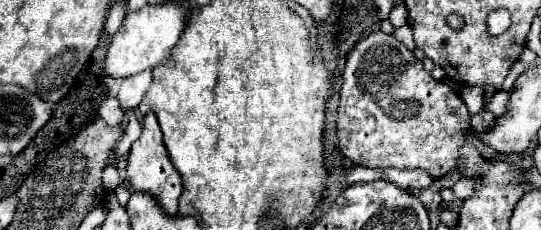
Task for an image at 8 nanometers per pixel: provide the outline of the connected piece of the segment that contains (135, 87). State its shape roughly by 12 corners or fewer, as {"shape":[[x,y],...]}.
{"shape":[[151,70],[121,80],[123,110],[137,108],[149,86]]}

